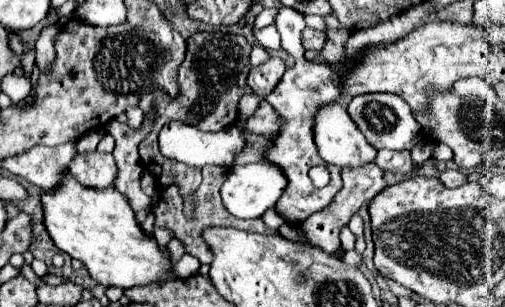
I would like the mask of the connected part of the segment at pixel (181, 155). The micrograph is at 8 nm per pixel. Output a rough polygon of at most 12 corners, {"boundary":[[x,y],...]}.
{"boundary":[[171,120],[159,132],[165,158],[231,168],[245,140],[237,126],[209,134]]}

